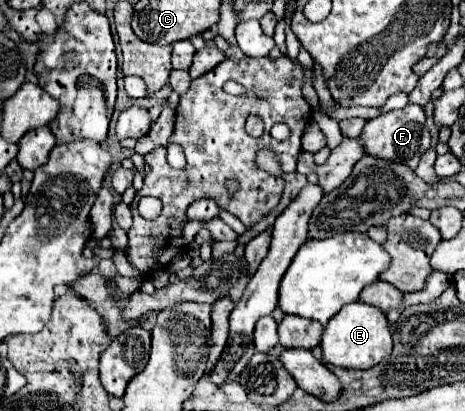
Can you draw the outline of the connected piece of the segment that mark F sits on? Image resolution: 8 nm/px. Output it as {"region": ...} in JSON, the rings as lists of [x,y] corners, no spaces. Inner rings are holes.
{"region":[[[407,105],[405,109],[389,111],[385,115],[379,115],[377,119],[369,119],[359,137],[365,155],[393,163],[403,163],[409,169],[415,169],[423,153],[431,147],[431,137],[425,127],[425,113],[419,105]]]}

